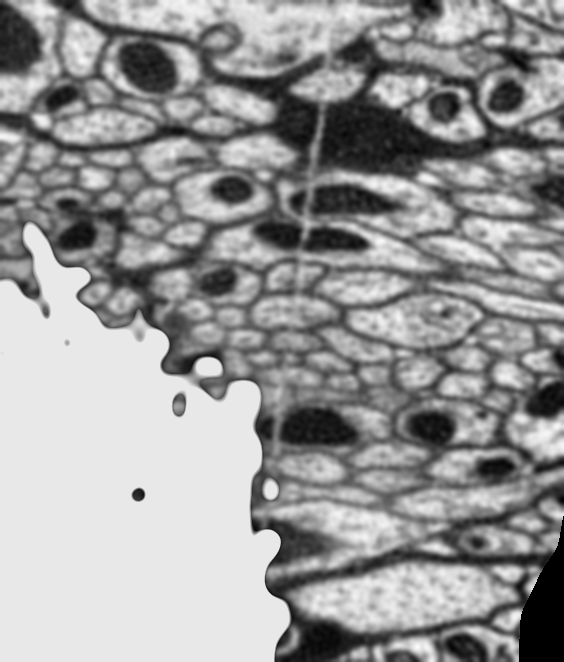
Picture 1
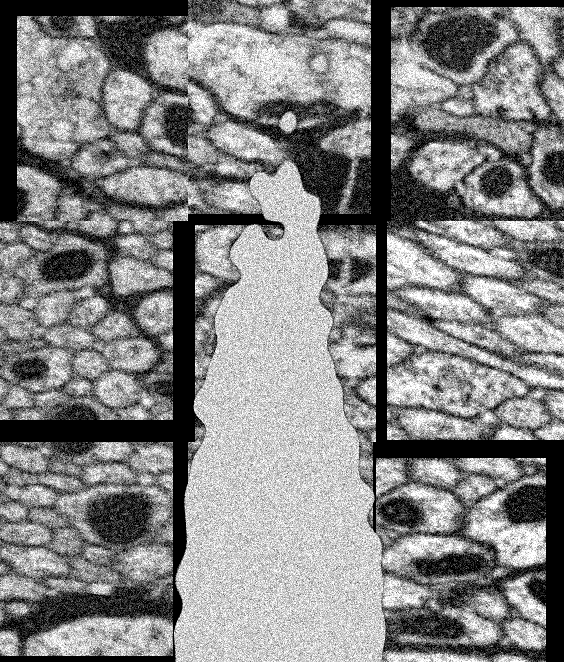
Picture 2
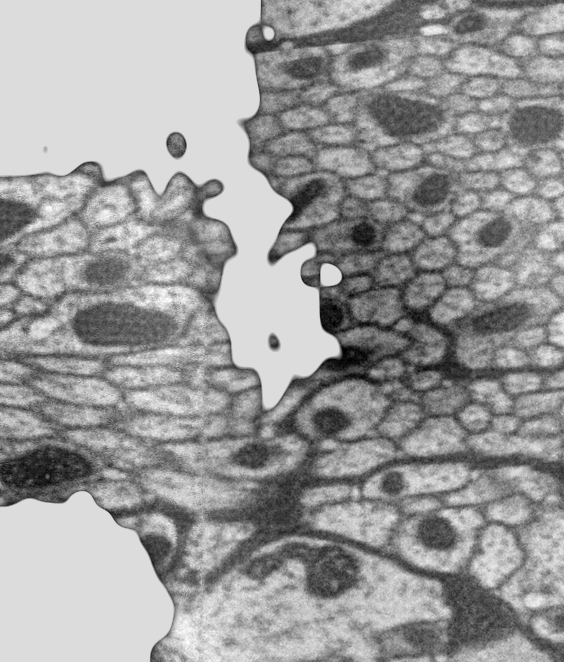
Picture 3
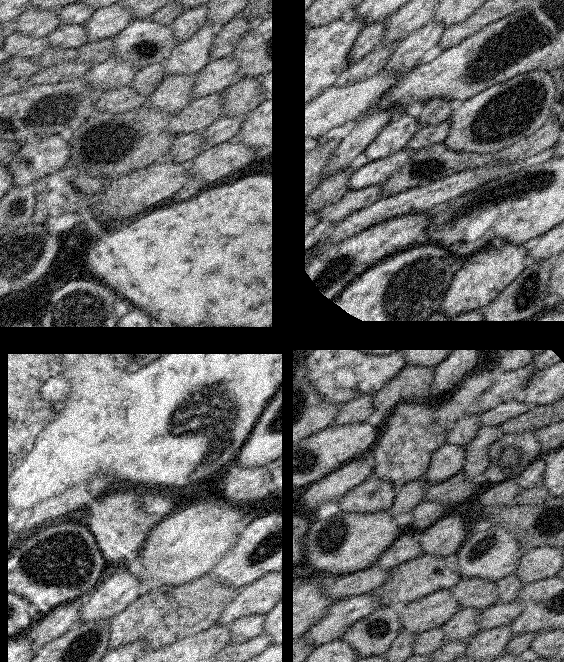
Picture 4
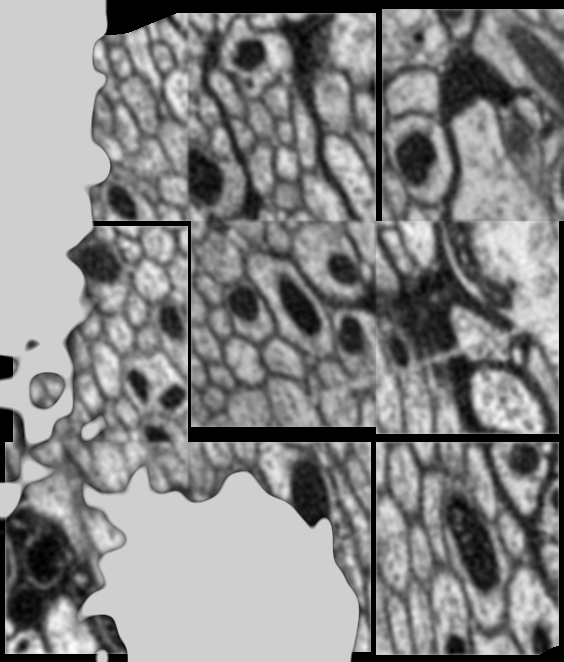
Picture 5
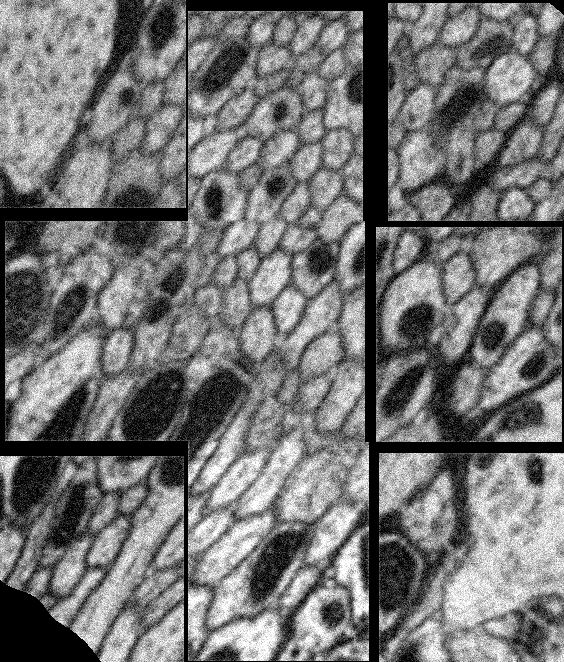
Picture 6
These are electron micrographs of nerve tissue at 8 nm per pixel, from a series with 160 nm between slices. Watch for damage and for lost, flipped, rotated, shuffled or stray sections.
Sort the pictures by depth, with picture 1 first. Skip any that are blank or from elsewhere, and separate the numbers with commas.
1, 2, 5, 3, 6, 4

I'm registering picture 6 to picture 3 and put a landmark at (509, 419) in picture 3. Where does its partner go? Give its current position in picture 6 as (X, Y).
(528, 197)

